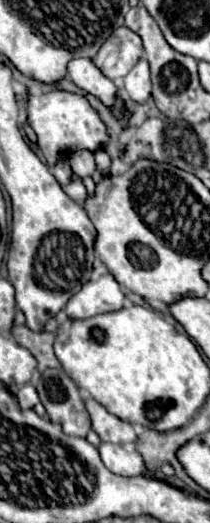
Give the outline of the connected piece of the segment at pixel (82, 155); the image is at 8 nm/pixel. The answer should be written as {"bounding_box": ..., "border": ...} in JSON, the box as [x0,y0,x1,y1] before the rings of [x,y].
{"bounding_box":[69,149,95,177],"border":[[[79,149],[79,151],[69,153],[69,161],[71,161],[73,173],[79,177],[93,175],[95,171],[95,153],[89,149]]]}

